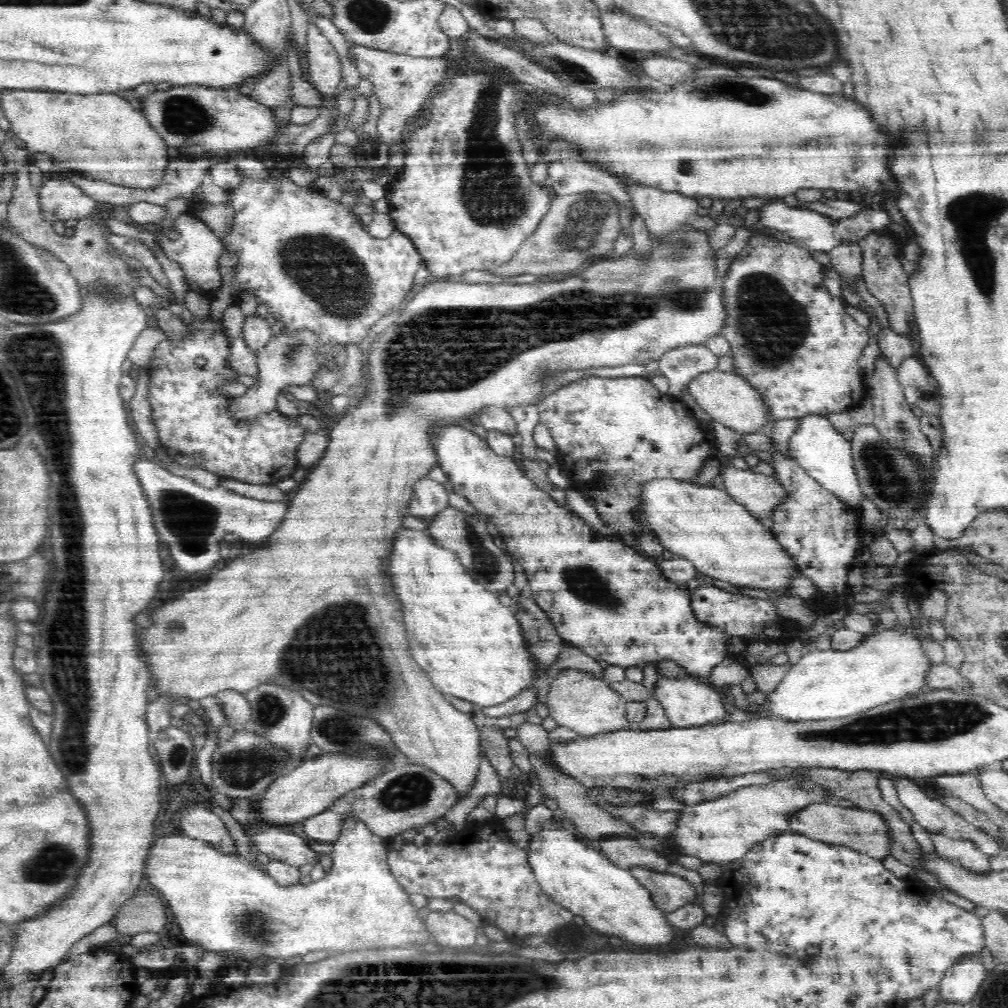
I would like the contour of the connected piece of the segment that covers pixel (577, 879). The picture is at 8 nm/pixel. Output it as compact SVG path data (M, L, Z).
M554 822L539 835L531 838L527 849L532 870L554 902L584 920L583 928L602 936L616 936L640 950L664 950L674 942L674 925L668 922L667 913L657 907L652 893L630 869L618 868L600 851L557 828Z

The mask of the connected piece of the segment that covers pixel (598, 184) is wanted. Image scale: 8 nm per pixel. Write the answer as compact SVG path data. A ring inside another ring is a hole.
M566 159L566 162L560 160L543 160L547 166L547 184L556 195L560 194L576 194L576 192L586 192L586 190L602 192L613 196L616 201L622 205L629 204L628 193L622 187L622 183L614 175L608 171L608 165L602 161L586 161L580 162L578 159Z

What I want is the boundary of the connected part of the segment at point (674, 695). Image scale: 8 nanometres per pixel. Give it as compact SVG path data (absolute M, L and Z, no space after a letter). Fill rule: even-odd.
M659 679L651 691L663 706L666 717L672 723L674 731L691 731L694 728L704 728L722 724L726 711L720 695L712 687L696 679Z

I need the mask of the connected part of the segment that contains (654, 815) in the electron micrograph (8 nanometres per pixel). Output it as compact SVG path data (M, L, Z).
M644 805L638 807L628 807L627 810L609 810L616 816L625 818L632 826L638 830L649 830L658 837L665 838L669 832L680 828L682 814L684 810L652 811L646 809Z

